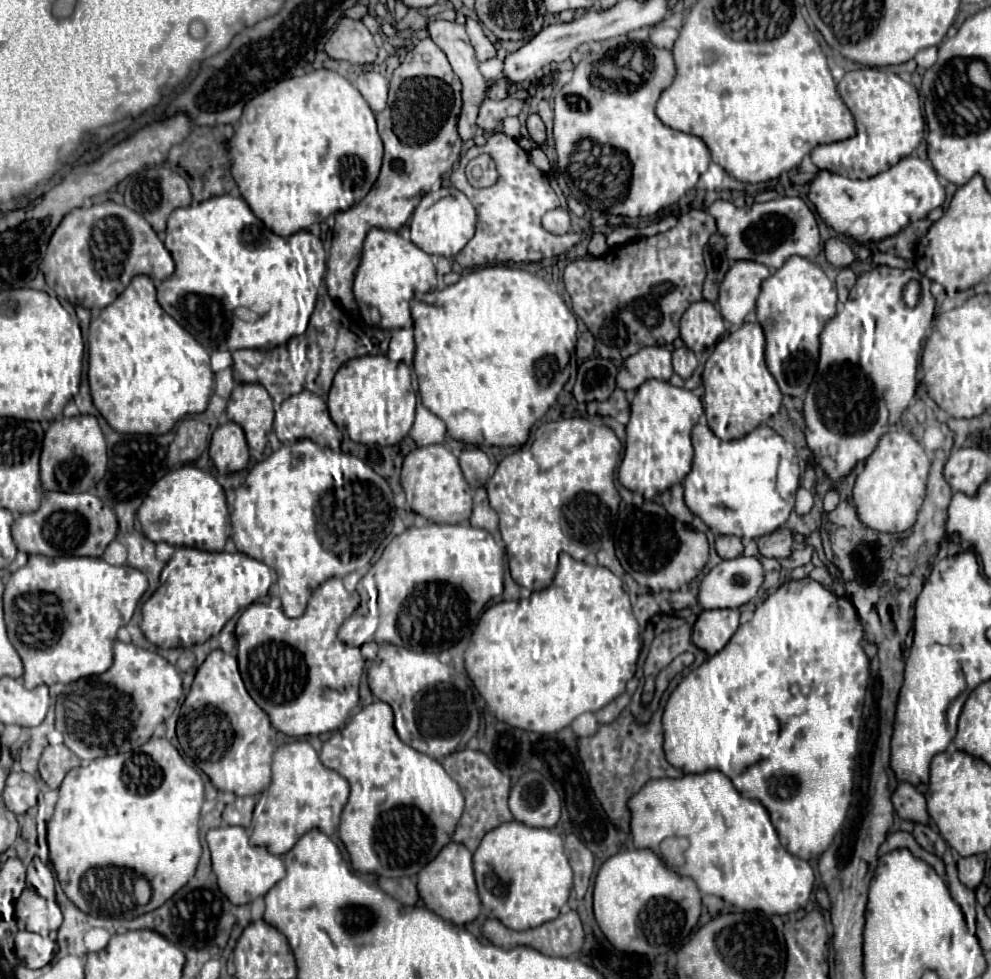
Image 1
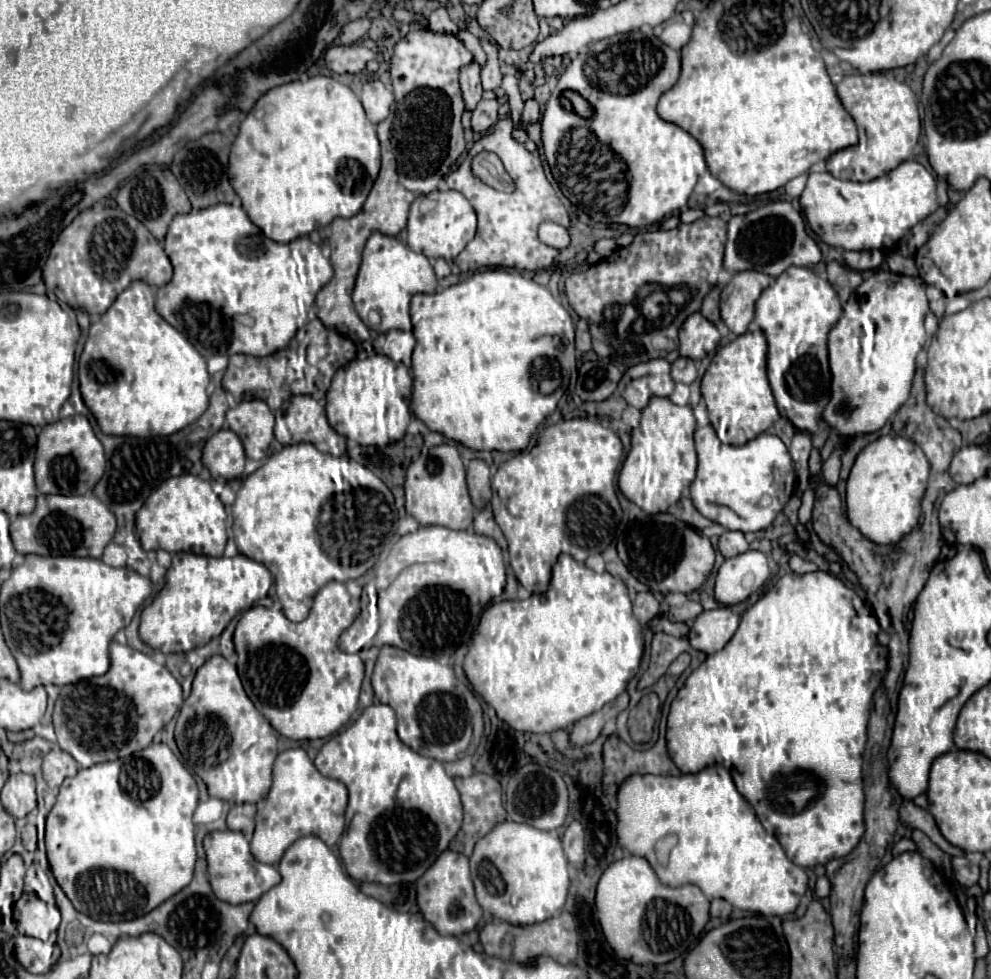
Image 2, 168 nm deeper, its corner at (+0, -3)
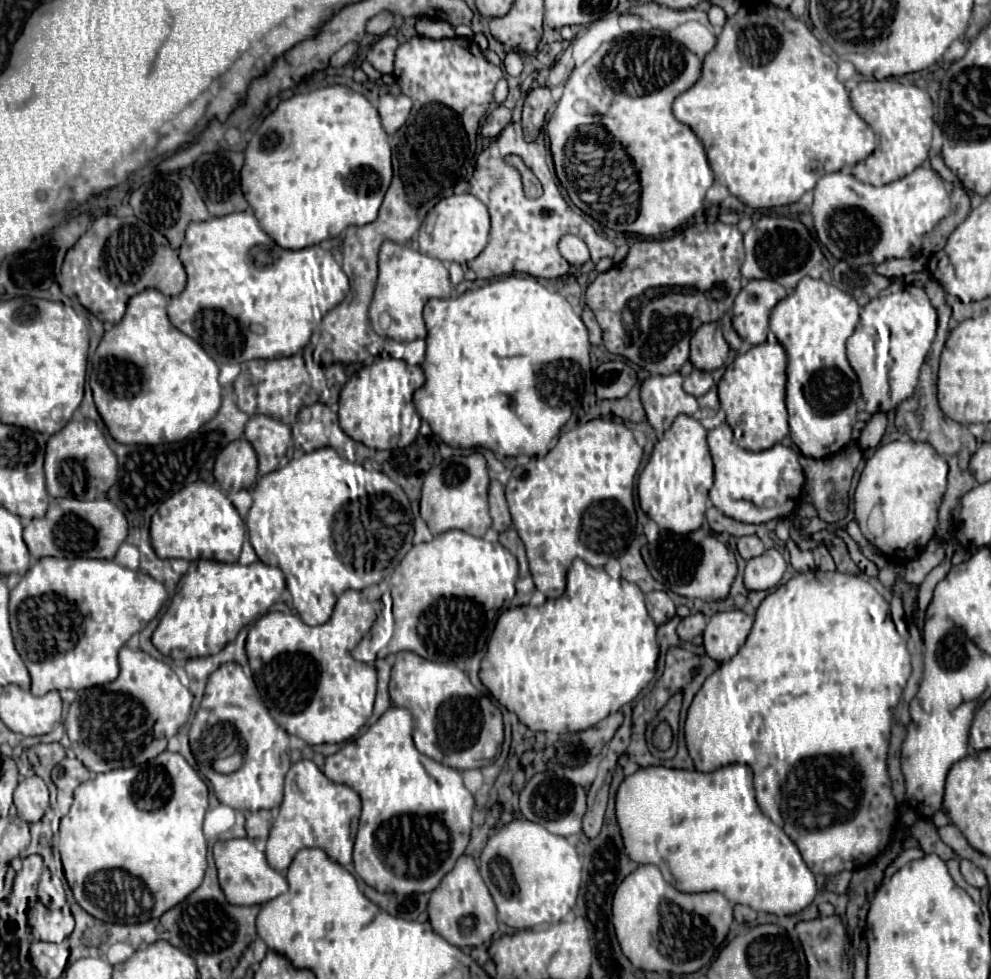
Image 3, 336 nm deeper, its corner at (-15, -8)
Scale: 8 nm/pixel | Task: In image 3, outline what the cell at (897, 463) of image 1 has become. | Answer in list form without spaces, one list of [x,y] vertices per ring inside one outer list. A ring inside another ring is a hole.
[[[896,440],[886,446],[878,446],[878,450],[866,462],[862,472],[864,474],[860,476],[854,492],[854,516],[862,534],[884,556],[904,554],[910,560],[912,556],[920,554],[928,546],[938,526],[938,508],[946,492],[946,476],[948,476],[946,460],[940,458],[936,450],[932,452],[932,446],[928,442]],[[880,502],[888,502],[888,514],[884,514],[886,516],[884,534],[876,538],[868,530],[868,516],[872,508]]]

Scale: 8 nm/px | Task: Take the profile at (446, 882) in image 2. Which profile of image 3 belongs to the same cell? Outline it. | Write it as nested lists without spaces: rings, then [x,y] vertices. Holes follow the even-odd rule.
[[[462,854],[454,870],[450,870],[444,876],[442,884],[430,894],[428,918],[432,930],[436,930],[436,934],[440,934],[452,946],[472,948],[492,940],[492,934],[498,930],[496,904],[492,902],[492,896],[488,894],[488,888],[484,886],[484,880],[480,878],[476,860],[472,856]]]

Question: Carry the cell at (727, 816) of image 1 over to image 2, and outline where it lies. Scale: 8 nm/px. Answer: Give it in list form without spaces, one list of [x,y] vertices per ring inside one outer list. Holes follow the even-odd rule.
[[[713,765],[695,775],[681,777],[633,775],[619,787],[617,817],[619,845],[633,855],[649,859],[658,878],[669,887],[693,883],[701,887],[709,899],[721,897],[737,909],[761,913],[765,917],[795,913],[807,891],[809,879],[805,869],[789,861],[779,841],[763,829],[753,807],[737,791],[731,773],[723,765]]]

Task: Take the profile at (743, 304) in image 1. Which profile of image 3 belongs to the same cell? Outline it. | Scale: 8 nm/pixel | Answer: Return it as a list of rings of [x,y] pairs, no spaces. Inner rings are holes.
[[[748,280],[738,292],[732,308],[732,326],[750,344],[766,342],[772,308],[786,296],[786,290],[772,280]]]

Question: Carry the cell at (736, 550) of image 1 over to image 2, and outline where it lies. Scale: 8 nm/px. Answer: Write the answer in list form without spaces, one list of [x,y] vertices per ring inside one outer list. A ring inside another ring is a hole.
[[[725,531],[721,537],[719,537],[719,543],[717,543],[721,555],[725,559],[729,557],[735,557],[735,555],[741,555],[749,549],[749,543],[745,541],[743,533],[741,531]]]

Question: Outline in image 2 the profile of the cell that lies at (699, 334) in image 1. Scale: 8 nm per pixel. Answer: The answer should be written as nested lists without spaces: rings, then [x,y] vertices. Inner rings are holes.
[[[699,311],[689,315],[681,325],[679,333],[679,351],[689,359],[703,359],[717,349],[721,341],[719,329],[705,319]]]

